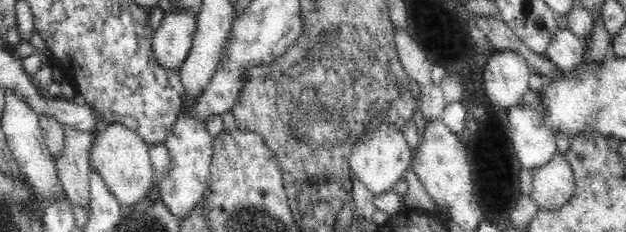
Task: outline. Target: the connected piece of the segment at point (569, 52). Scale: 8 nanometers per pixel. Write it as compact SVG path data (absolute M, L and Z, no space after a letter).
M567 27L558 28L544 55L556 65L561 73L568 72L584 57L583 38L577 37Z

